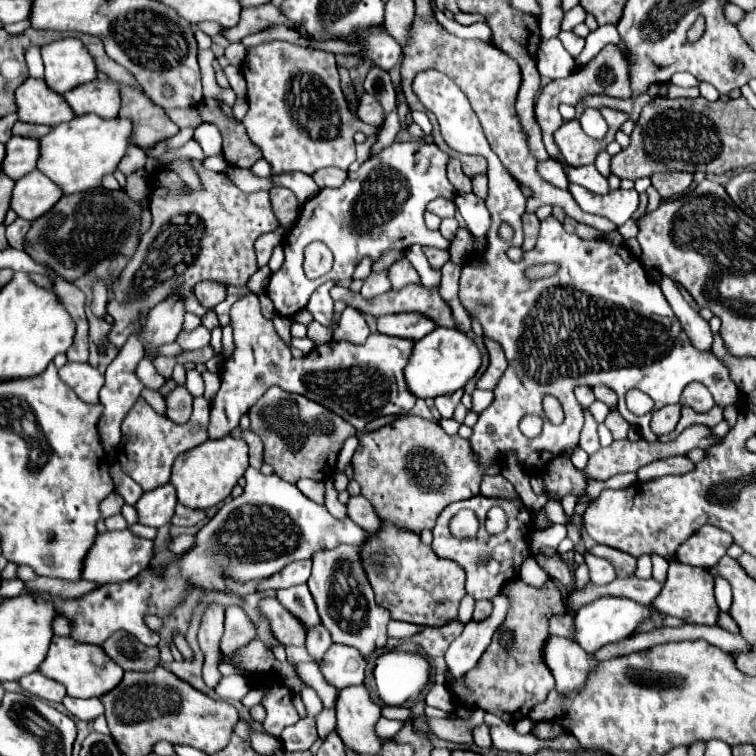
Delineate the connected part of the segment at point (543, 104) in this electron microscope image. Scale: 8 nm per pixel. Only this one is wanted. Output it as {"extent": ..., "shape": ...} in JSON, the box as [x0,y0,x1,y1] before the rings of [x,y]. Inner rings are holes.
{"extent":[535,45,631,161],"shape":[[[605,45],[585,67],[577,67],[569,77],[565,79],[555,79],[549,85],[545,85],[541,89],[541,95],[535,103],[535,119],[541,127],[543,133],[543,143],[545,149],[551,157],[557,157],[563,161],[563,157],[557,151],[557,145],[553,143],[553,131],[557,131],[563,125],[563,117],[559,113],[559,105],[567,103],[571,107],[577,107],[581,103],[581,99],[589,97],[589,95],[609,95],[609,97],[617,97],[617,99],[629,99],[631,97],[631,87],[629,87],[629,65],[625,63],[621,51],[613,45]]]}

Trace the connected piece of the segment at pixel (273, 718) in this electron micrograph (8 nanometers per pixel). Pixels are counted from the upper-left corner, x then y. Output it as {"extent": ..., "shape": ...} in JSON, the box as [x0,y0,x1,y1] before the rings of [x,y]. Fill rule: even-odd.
{"extent":[263,675,299,737],"shape":[[[269,675],[269,683],[263,681],[263,689],[267,691],[263,705],[267,709],[267,717],[263,721],[265,733],[279,737],[281,731],[299,721],[299,713],[291,703],[291,691],[281,685],[275,675]]]}

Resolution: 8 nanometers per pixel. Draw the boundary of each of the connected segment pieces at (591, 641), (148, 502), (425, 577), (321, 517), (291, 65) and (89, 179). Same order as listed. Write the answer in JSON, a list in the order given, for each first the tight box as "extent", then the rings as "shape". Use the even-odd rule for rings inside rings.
[{"extent":[573,597,649,653],"shape":[[[601,597],[585,607],[581,607],[575,613],[575,623],[573,623],[573,641],[579,643],[587,653],[595,653],[597,649],[601,649],[603,645],[621,641],[625,637],[629,637],[639,625],[641,621],[649,617],[649,609],[631,601],[631,599],[623,599],[623,597]]]},{"extent":[135,483,177,529],"shape":[[[171,483],[157,487],[153,491],[147,491],[135,505],[137,521],[141,525],[159,529],[171,521],[175,505],[177,505],[177,497],[175,497]]]},{"extent":[361,523,465,625],"shape":[[[393,523],[381,527],[381,535],[373,535],[369,543],[361,547],[365,559],[365,571],[373,583],[377,603],[389,609],[391,619],[419,623],[419,625],[443,625],[457,617],[459,601],[465,591],[465,571],[451,559],[441,559],[435,551],[421,543],[419,535],[405,531]]]},{"extent":[25,467,371,647],"shape":[[[247,467],[245,481],[247,485],[243,495],[225,503],[217,515],[197,531],[195,545],[161,569],[149,567],[129,581],[107,583],[75,599],[63,599],[59,595],[41,591],[25,593],[51,601],[57,615],[69,619],[71,637],[79,643],[103,645],[109,635],[129,627],[131,635],[135,635],[145,646],[154,647],[158,645],[160,637],[145,627],[145,615],[171,615],[171,611],[185,601],[191,589],[225,591],[227,579],[241,583],[265,579],[281,571],[291,561],[311,559],[313,551],[333,549],[341,543],[361,547],[371,537],[351,519],[339,521],[331,517],[323,505],[313,503],[295,485],[277,475],[263,475],[259,469]]]},{"extent":[241,41,359,173],"shape":[[[271,41],[257,47],[247,47],[247,57],[241,65],[241,71],[247,81],[247,101],[249,111],[243,119],[249,139],[261,147],[263,157],[271,163],[273,173],[281,171],[303,171],[315,173],[323,167],[339,167],[343,171],[357,159],[355,155],[355,123],[359,123],[345,101],[345,95],[339,85],[339,71],[335,63],[335,55],[319,49],[309,49],[301,45],[293,45],[287,41]],[[303,75],[315,75],[319,79],[319,87],[331,91],[331,117],[321,115],[321,131],[315,137],[297,125],[293,119],[291,107],[285,99],[289,93],[289,79],[297,83]]]},{"extent":[37,115,129,195],"shape":[[[97,115],[75,117],[39,139],[37,169],[47,175],[63,195],[87,191],[101,185],[103,175],[115,171],[121,155],[125,155],[125,147],[129,145],[129,133],[129,119],[101,119]]]}]

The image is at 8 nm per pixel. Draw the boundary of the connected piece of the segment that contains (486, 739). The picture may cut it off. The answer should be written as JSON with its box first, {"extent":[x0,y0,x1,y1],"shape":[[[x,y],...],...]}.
{"extent":[473,725,491,749],"shape":[[[479,725],[475,731],[473,731],[473,739],[475,739],[475,745],[483,747],[483,749],[489,749],[491,747],[491,737],[489,737],[489,727]]]}

